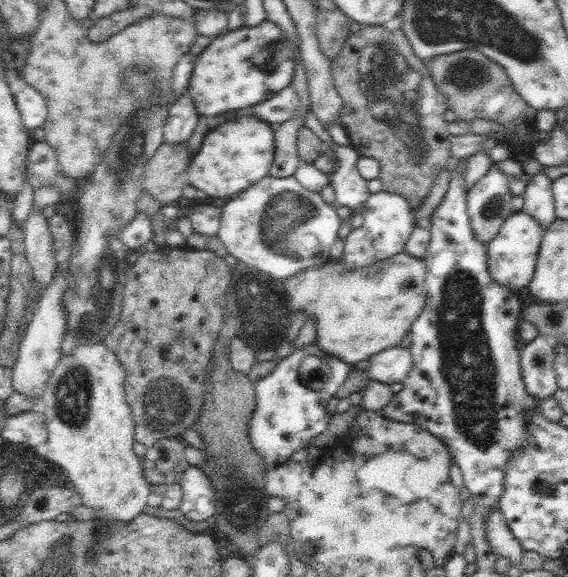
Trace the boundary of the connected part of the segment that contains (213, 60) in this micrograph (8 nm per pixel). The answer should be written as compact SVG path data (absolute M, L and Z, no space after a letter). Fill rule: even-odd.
M267 19L253 27L243 25L212 37L211 43L199 55L189 85L189 95L199 115L217 115L243 107L251 109L291 85L295 66L293 47L286 33Z

